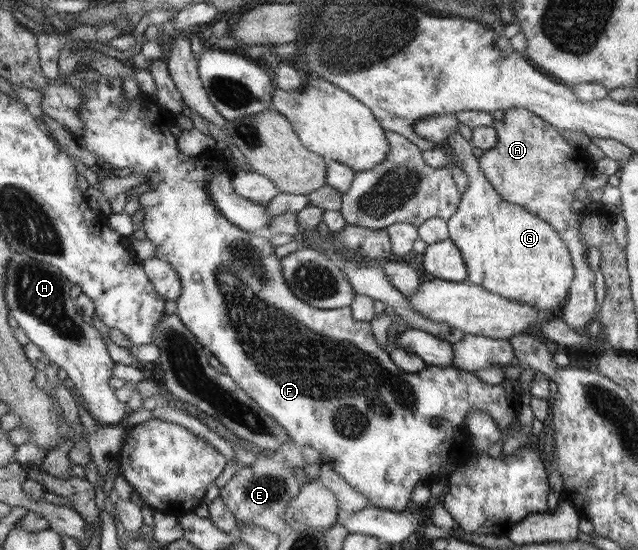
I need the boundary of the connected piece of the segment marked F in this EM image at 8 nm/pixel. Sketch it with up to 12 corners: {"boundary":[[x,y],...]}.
{"boundary":[[81,66],[92,153],[142,174],[176,315],[372,506],[504,431],[520,394],[410,373],[349,306],[316,309],[208,196],[142,95]]}

